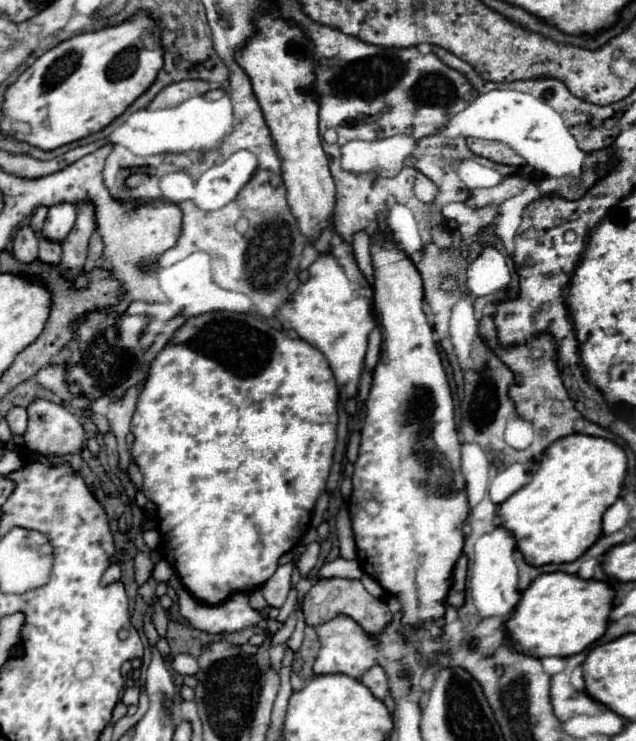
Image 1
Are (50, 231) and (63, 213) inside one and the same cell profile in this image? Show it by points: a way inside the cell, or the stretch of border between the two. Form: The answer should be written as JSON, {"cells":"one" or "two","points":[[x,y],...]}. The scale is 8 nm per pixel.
{"cells":"one","points":[[57,222]]}

